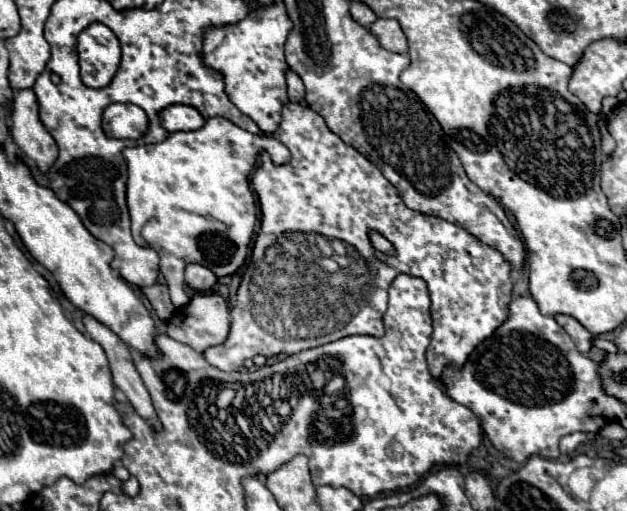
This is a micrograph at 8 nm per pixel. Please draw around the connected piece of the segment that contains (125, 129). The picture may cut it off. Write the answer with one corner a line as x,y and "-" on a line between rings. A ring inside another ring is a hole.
109,104
103,112
103,132
109,138
141,138
147,130
147,116
135,104

